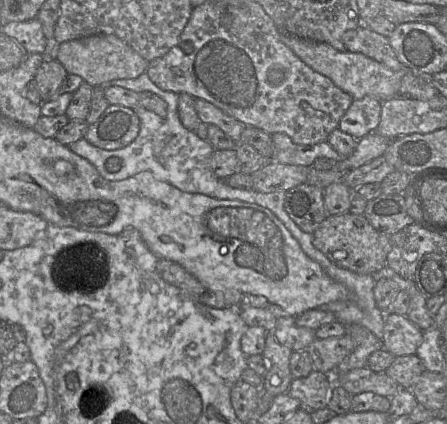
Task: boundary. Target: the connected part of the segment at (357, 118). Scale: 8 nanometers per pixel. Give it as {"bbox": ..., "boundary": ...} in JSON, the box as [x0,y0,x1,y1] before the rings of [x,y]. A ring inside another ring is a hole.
{"bbox":[339,97,382,140],"boundary":[[[374,97],[354,99],[341,118],[339,128],[359,140],[377,129],[381,119],[381,109],[382,102]]]}

